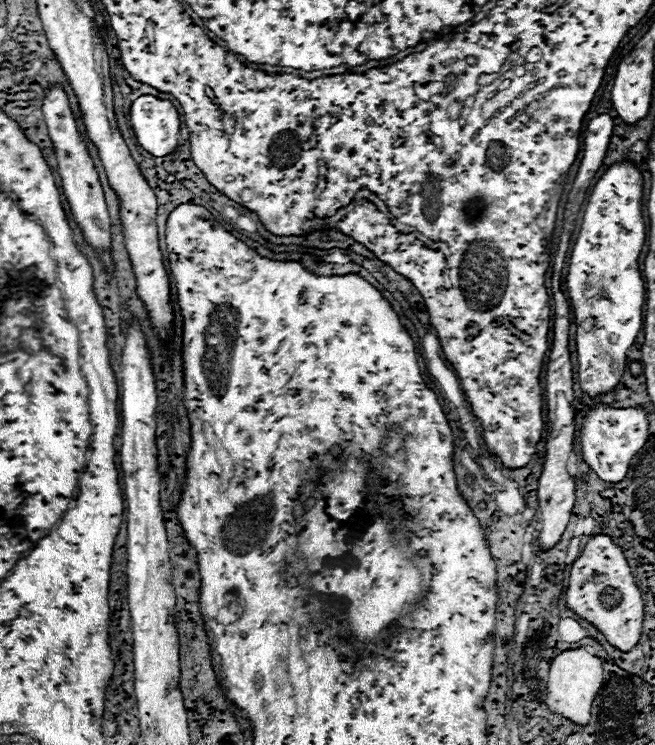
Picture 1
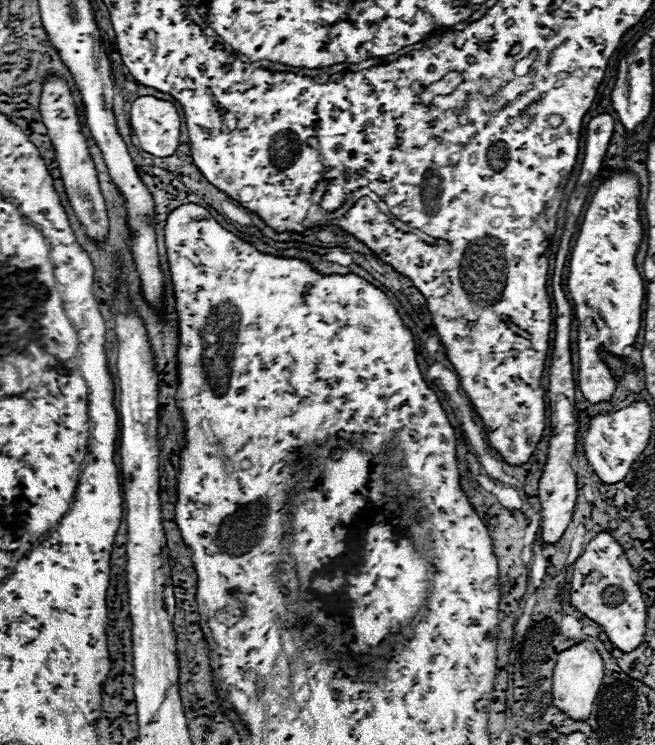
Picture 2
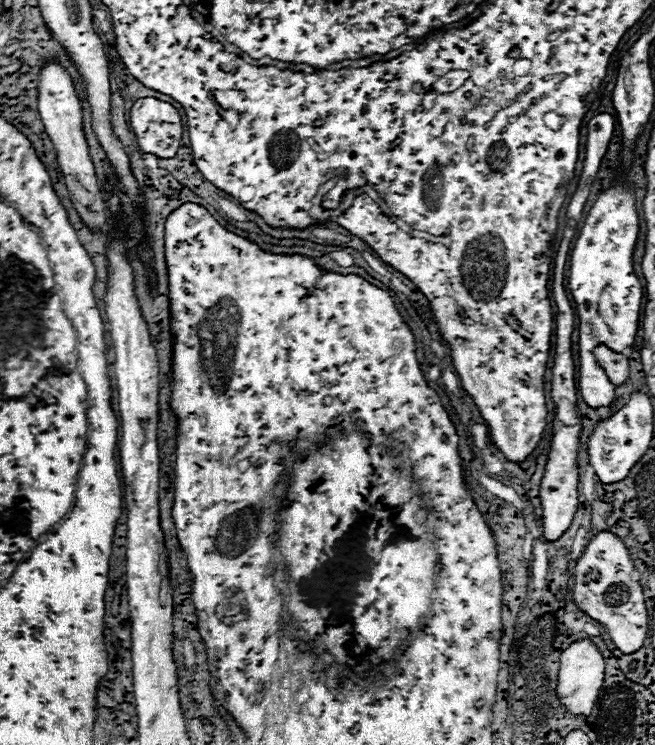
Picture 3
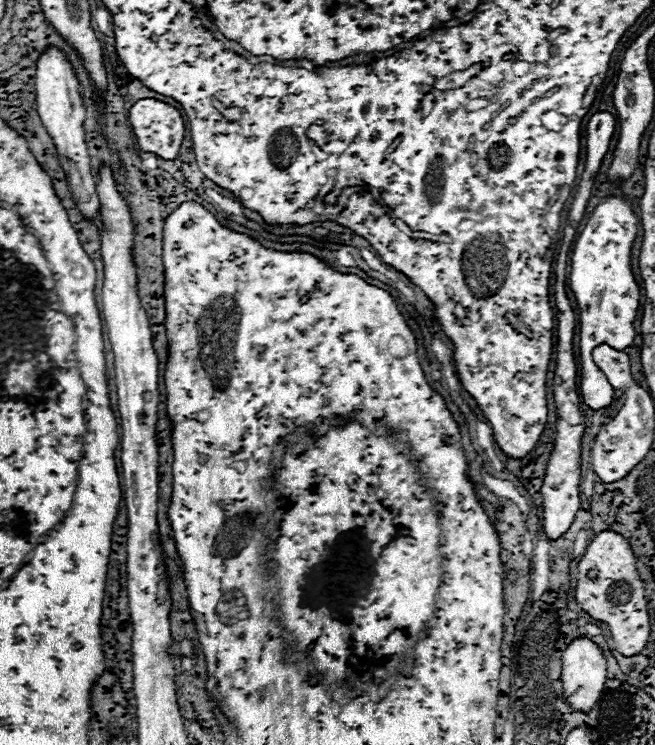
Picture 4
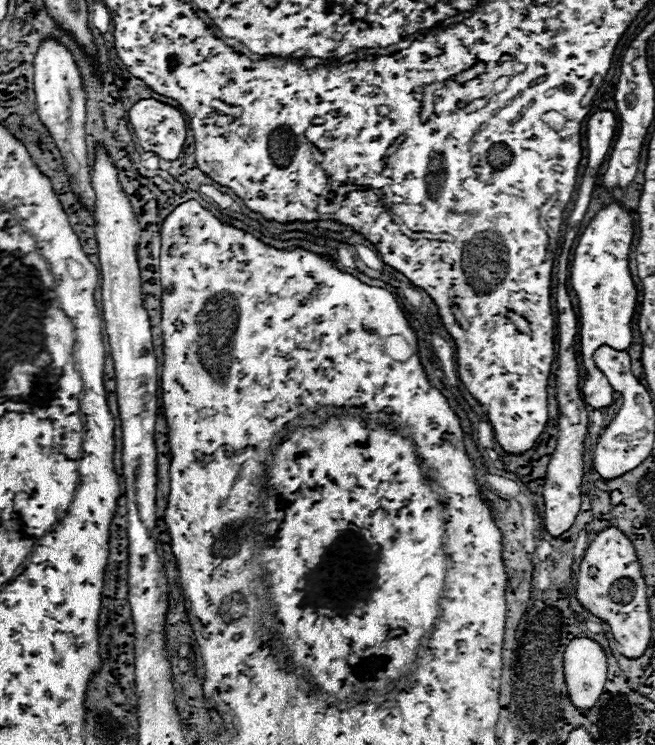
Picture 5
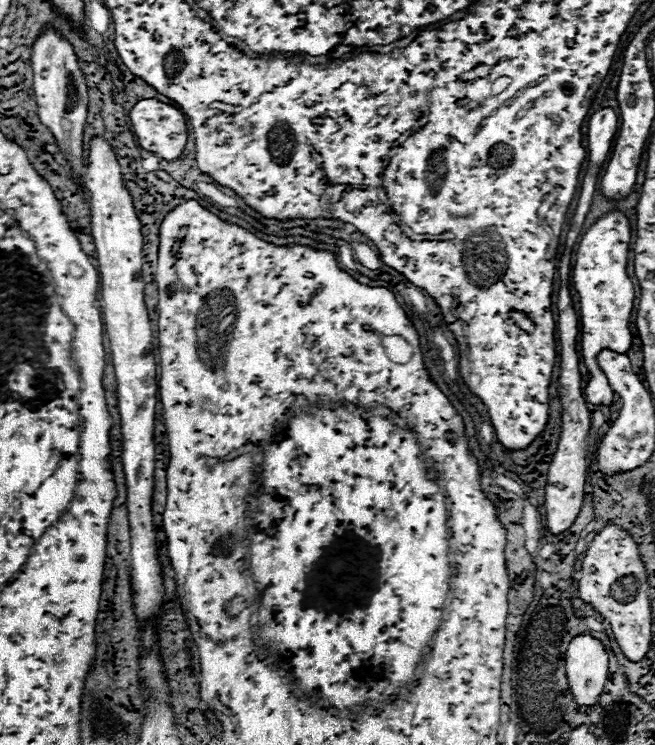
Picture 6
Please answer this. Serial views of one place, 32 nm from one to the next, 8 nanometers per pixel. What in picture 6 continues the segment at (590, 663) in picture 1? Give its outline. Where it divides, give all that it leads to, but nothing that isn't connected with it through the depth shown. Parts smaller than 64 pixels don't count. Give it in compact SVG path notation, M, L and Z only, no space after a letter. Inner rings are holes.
M584 634L570 642L566 650L566 678L578 706L598 702L608 678L608 654L600 640Z

